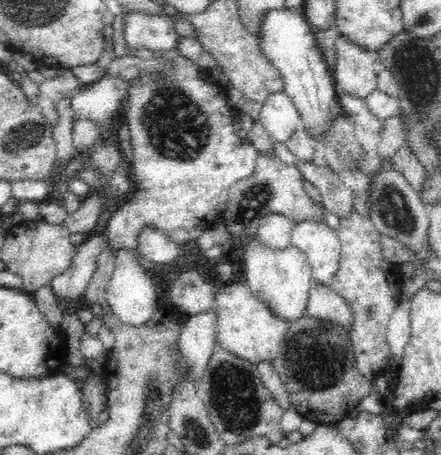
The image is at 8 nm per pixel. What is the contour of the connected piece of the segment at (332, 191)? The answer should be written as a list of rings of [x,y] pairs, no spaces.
[[[297,160],[295,166],[301,170],[303,180],[319,190],[319,194],[323,196],[325,208],[331,214],[335,214],[337,218],[349,216],[349,210],[353,206],[353,192],[335,176],[333,168],[313,166],[311,162],[301,162],[301,160]]]

